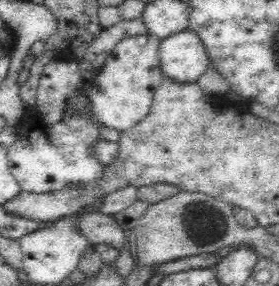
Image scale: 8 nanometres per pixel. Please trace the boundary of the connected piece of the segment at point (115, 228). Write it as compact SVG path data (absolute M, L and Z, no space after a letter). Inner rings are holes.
M103 212L89 213L79 217L77 228L93 245L112 245L121 252L126 245L126 230L117 223L119 220L114 215L103 214Z

